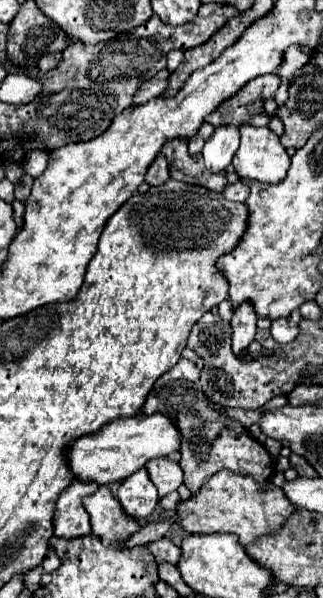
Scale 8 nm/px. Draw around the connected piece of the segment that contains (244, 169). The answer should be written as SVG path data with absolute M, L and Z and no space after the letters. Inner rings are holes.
M240 126L240 148L232 160L242 180L278 184L290 166L290 156L270 128Z

